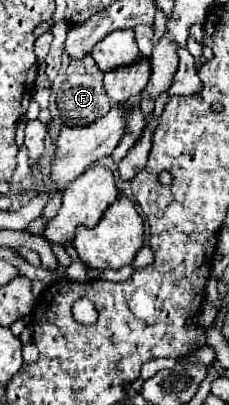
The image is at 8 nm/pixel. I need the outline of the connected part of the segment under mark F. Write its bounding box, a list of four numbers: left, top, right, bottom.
[56,57,110,127]

